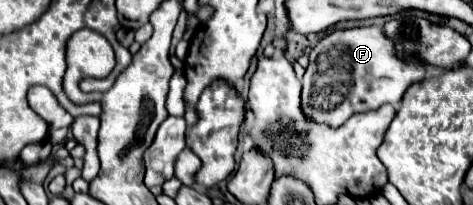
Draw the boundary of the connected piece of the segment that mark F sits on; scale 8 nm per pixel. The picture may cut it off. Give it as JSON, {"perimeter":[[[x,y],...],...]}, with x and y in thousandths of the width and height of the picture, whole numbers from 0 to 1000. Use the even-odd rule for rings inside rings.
{"perimeter":[[[740,137],[710,146],[681,185],[655,254],[655,322],[638,380],[638,537],[668,595],[689,595],[698,615],[727,605],[744,556],[795,537],[808,507],[846,507],[850,459],[871,400],[896,390],[905,312],[896,293],[854,293],[837,263],[837,215],[829,185],[812,176],[808,137]]]}

